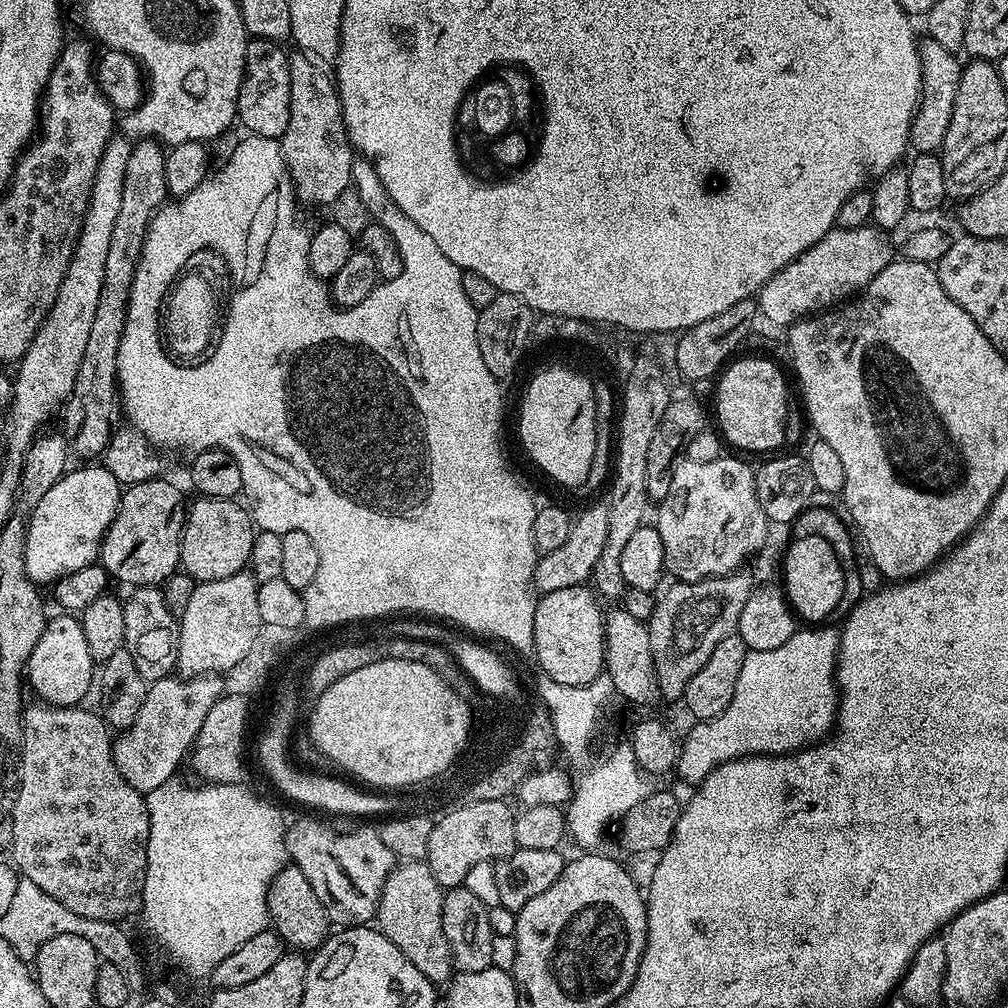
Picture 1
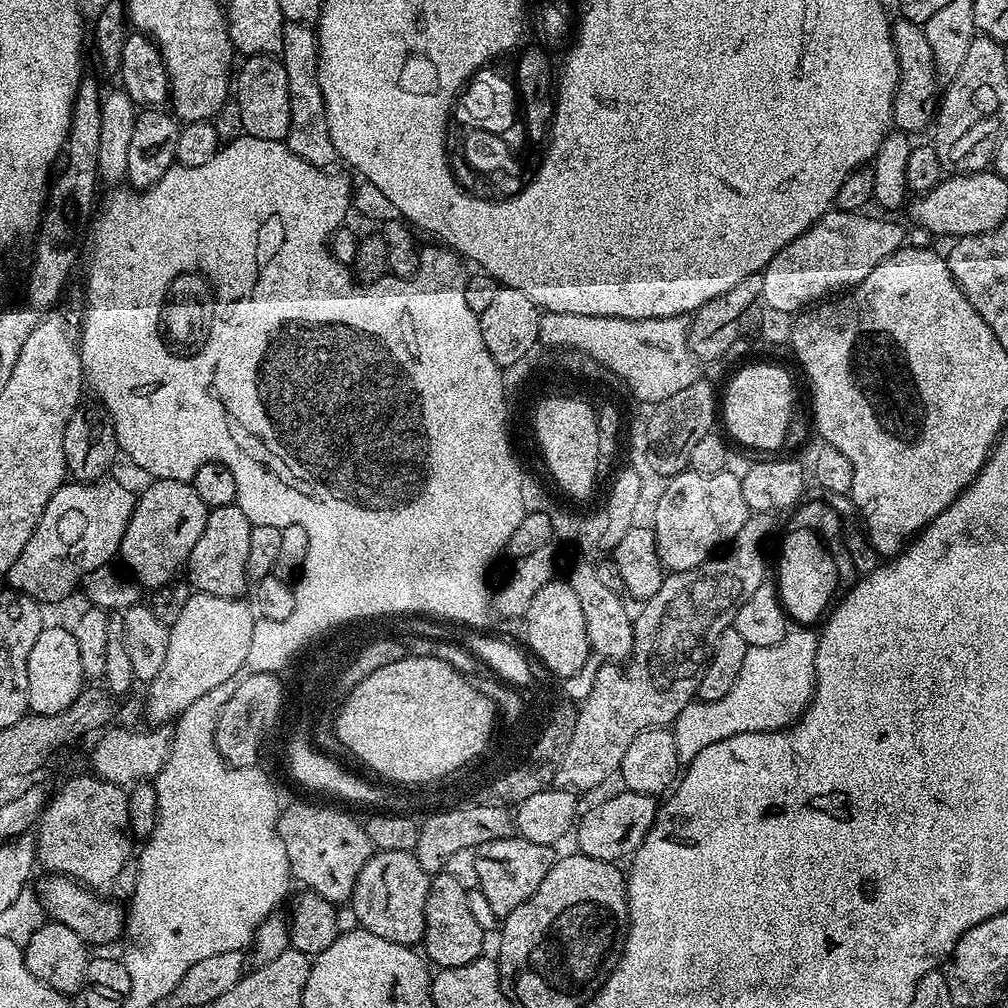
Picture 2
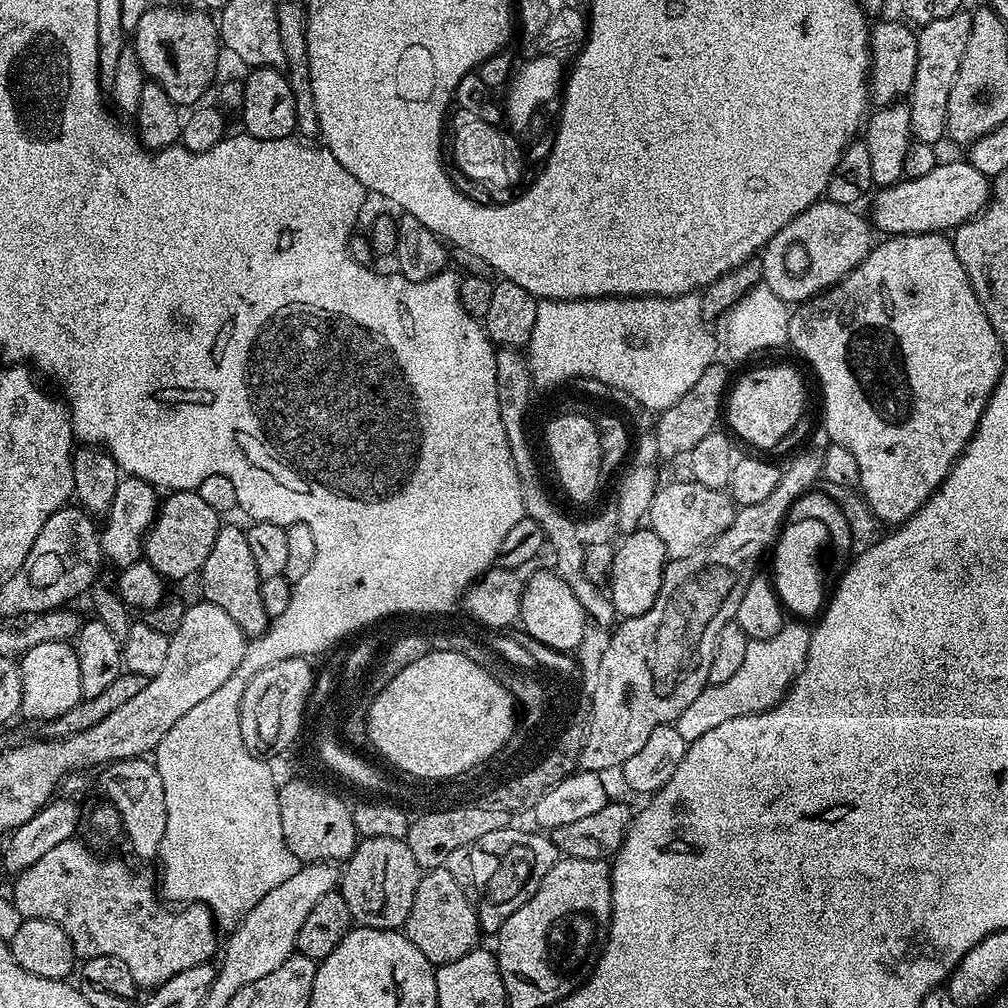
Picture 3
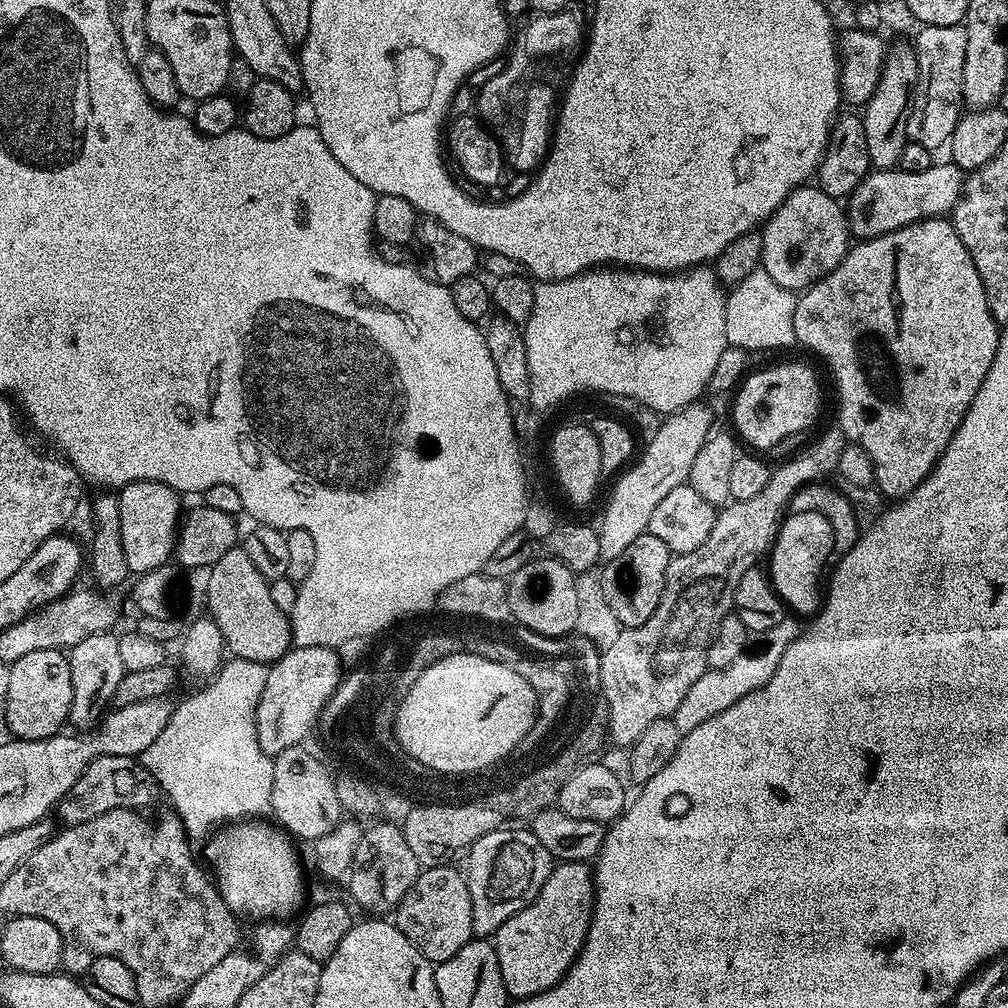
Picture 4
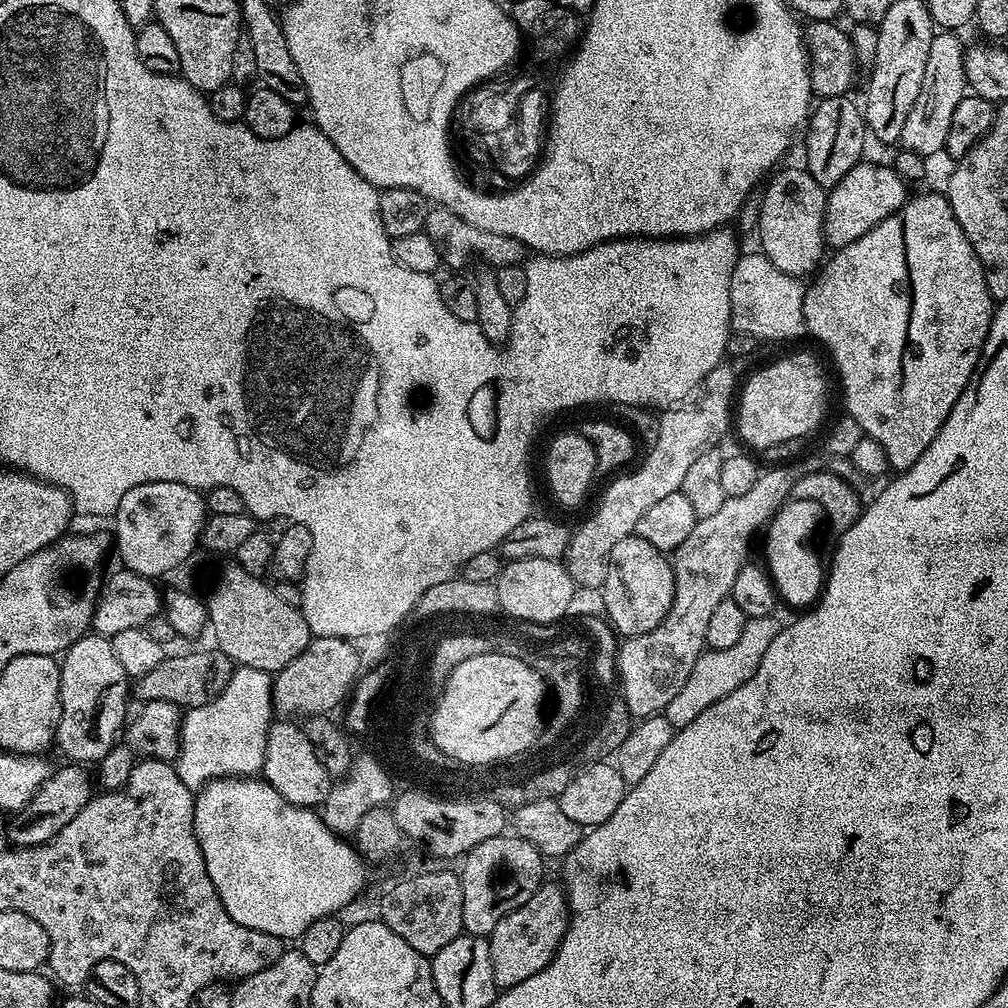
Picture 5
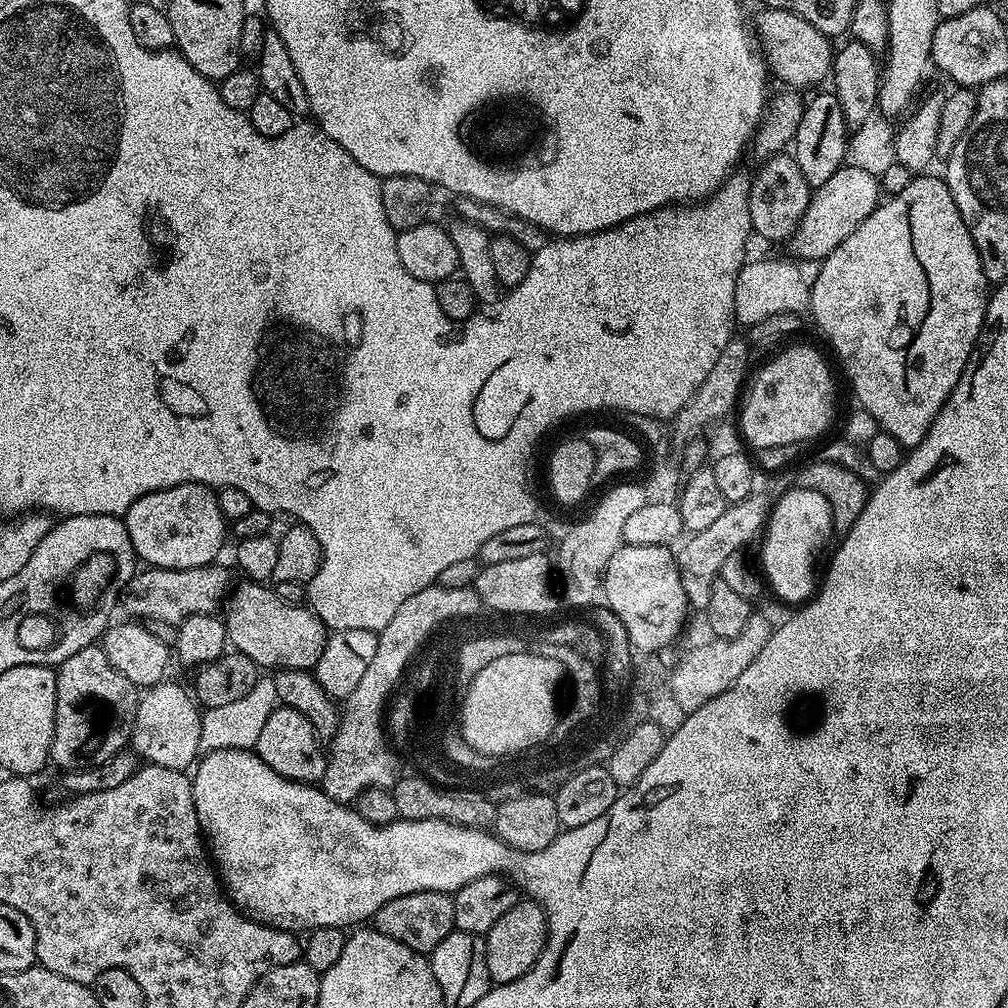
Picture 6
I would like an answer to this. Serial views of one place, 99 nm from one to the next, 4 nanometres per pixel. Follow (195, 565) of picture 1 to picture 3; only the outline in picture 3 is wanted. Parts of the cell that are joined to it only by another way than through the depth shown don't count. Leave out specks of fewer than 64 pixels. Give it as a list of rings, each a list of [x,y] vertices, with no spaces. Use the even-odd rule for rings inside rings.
[[[225,523],[218,530],[218,538],[199,570],[198,581],[204,587],[203,599],[214,606],[222,606],[222,610],[226,610],[226,614],[238,622],[248,638],[264,635],[270,623],[266,606],[262,606],[261,579],[254,566],[254,554],[250,554],[247,531],[243,527],[235,528],[234,525]]]

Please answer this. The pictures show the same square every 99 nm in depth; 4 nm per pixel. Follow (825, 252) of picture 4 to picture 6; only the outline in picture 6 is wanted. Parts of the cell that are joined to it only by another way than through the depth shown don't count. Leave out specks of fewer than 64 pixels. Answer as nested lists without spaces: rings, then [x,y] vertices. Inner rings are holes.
[[[788,154],[772,157],[756,170],[756,176],[754,172],[748,185],[748,205],[753,233],[757,237],[760,235],[764,240],[787,241],[798,226],[802,214],[808,209],[808,203],[812,201],[812,192],[806,178],[802,178],[802,170],[798,170],[795,159]]]

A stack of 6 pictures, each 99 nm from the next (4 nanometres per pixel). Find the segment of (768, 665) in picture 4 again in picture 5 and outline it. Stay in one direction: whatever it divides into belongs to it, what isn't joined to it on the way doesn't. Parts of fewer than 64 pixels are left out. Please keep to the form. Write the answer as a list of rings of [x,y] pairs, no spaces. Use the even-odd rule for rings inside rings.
[[[775,615],[770,616],[749,616],[746,622],[746,630],[742,630],[742,638],[734,642],[726,650],[714,650],[708,648],[701,652],[698,662],[694,662],[694,670],[690,670],[690,678],[686,678],[686,686],[674,694],[674,699],[664,707],[663,716],[671,722],[673,729],[685,728],[702,710],[706,710],[711,704],[716,704],[726,694],[734,694],[738,686],[742,686],[758,670],[762,662],[762,654],[770,647],[770,642],[778,638],[782,627],[781,621],[776,621]]]

